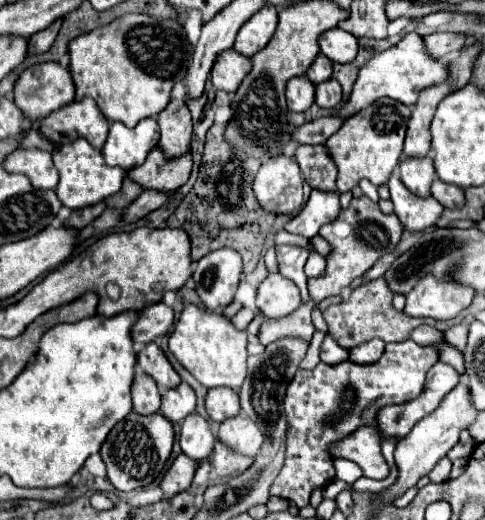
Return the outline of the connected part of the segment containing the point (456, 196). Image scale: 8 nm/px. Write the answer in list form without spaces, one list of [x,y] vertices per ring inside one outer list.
[[[436,178],[432,182],[432,196],[444,208],[462,208],[464,206],[464,190],[456,188],[452,184],[444,184],[440,178]]]

